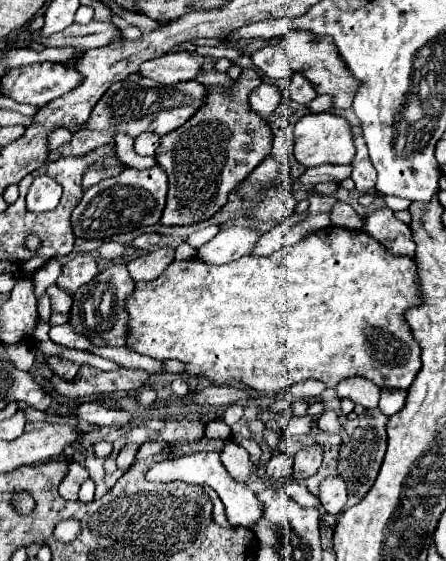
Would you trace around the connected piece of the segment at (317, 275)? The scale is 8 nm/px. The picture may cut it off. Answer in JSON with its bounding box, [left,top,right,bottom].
[126,227,422,394]

